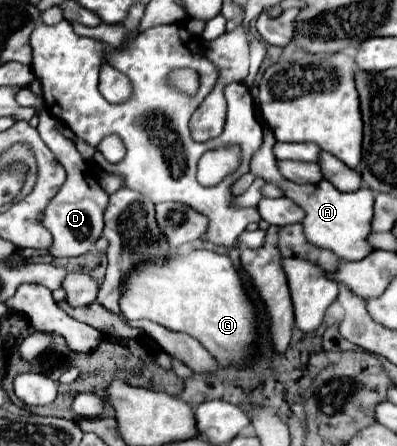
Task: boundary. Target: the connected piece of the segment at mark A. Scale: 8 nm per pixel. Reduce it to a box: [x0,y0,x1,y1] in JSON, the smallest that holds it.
[252,126,376,260]

